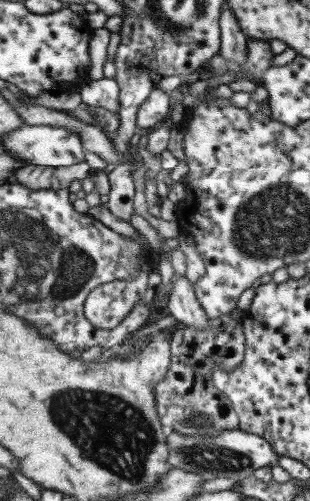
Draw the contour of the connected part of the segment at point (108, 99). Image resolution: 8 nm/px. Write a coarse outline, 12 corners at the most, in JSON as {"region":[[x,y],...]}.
{"region":[[113,78],[87,82],[82,102],[120,113],[120,87]]}

